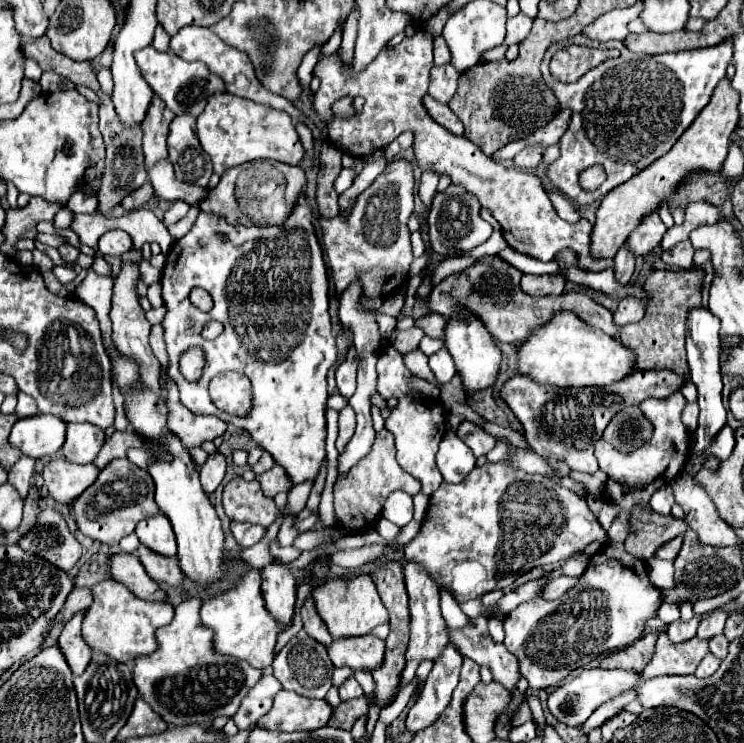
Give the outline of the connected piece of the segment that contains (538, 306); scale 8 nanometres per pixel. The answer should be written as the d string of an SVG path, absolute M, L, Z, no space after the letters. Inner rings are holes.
M496 255L494 257L482 257L474 267L462 271L462 273L456 273L456 275L450 275L446 277L442 283L438 283L428 299L418 299L414 309L416 309L416 317L422 317L426 315L428 311L436 311L440 315L444 315L446 319L454 313L454 309L458 309L458 305L462 309L470 309L472 313L476 313L476 317L480 317L488 331L494 335L496 341L500 343L522 343L528 339L528 335L538 329L540 325L546 325L554 313L558 311L572 311L576 313L584 323L596 327L596 329L602 329L604 333L608 333L610 337L616 337L618 335L618 327L612 323L612 313L596 303L594 299L590 299L588 295L584 293L562 293L558 297L530 297L526 293L522 293L520 289L520 277L522 273L514 267L510 267L508 263L504 263L502 259L498 259Z

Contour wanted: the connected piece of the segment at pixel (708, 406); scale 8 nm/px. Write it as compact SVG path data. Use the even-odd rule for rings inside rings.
M700 305L688 313L686 319L686 351L690 365L690 379L698 387L698 405L700 405L700 423L692 437L692 455L700 455L704 447L710 445L712 437L726 425L726 409L722 405L722 373L720 373L720 321L716 315Z

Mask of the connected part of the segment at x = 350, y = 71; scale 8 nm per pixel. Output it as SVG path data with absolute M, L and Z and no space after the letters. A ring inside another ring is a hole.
M418 31L412 37L404 37L396 47L386 45L378 53L376 61L372 61L362 71L356 71L352 63L342 63L338 59L338 51L322 57L312 71L312 75L320 79L320 89L314 95L314 109L326 123L330 143L354 157L366 157L376 149L384 149L400 133L412 131L416 137L414 153L422 171L434 169L438 175L448 173L454 183L460 183L470 193L474 193L482 207L486 207L502 225L502 235L512 249L536 257L544 263L552 261L562 249L572 249L578 255L578 265L586 271L602 271L606 267L614 269L610 259L590 257L590 221L580 219L576 223L568 223L560 219L552 201L542 189L542 181L536 175L496 163L466 137L456 137L432 121L422 103L424 95L428 93L432 67L432 35L428 31ZM344 95L362 95L365 103L359 116L338 121L332 117L330 107Z

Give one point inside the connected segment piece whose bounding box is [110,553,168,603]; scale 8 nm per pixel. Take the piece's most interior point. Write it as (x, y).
(126, 568)

